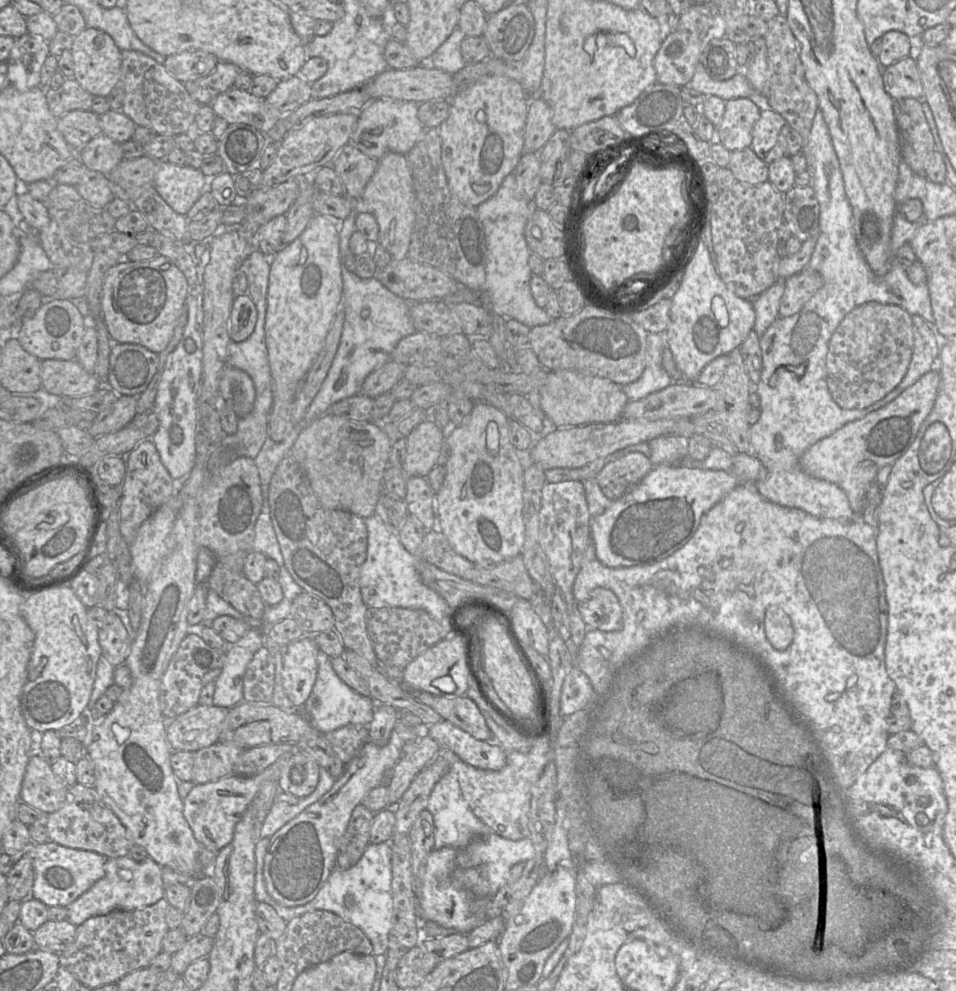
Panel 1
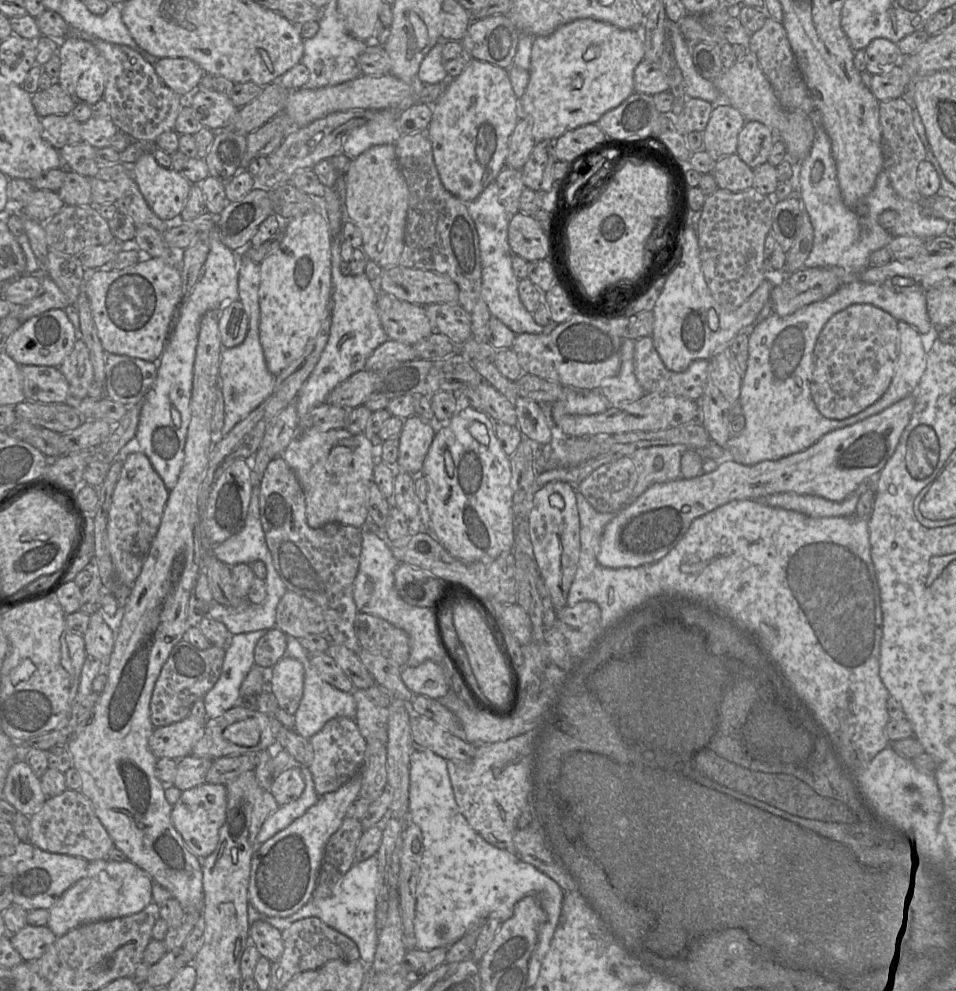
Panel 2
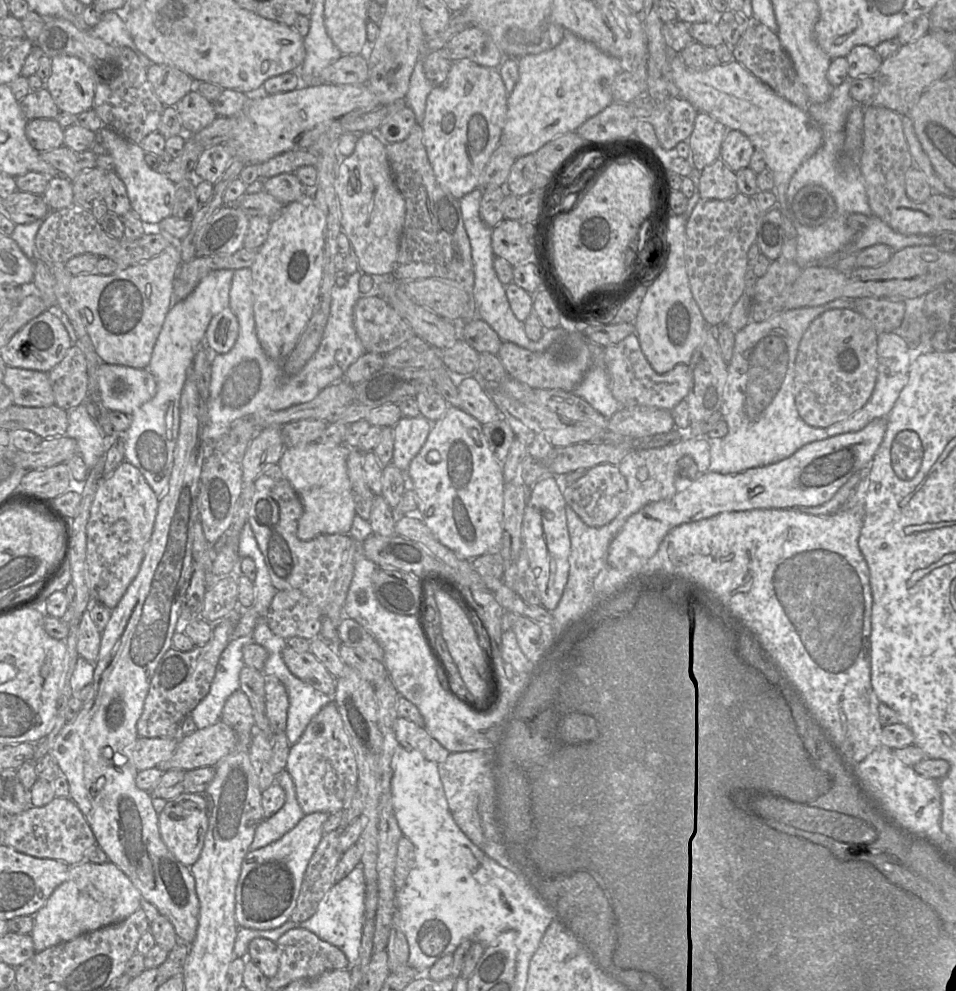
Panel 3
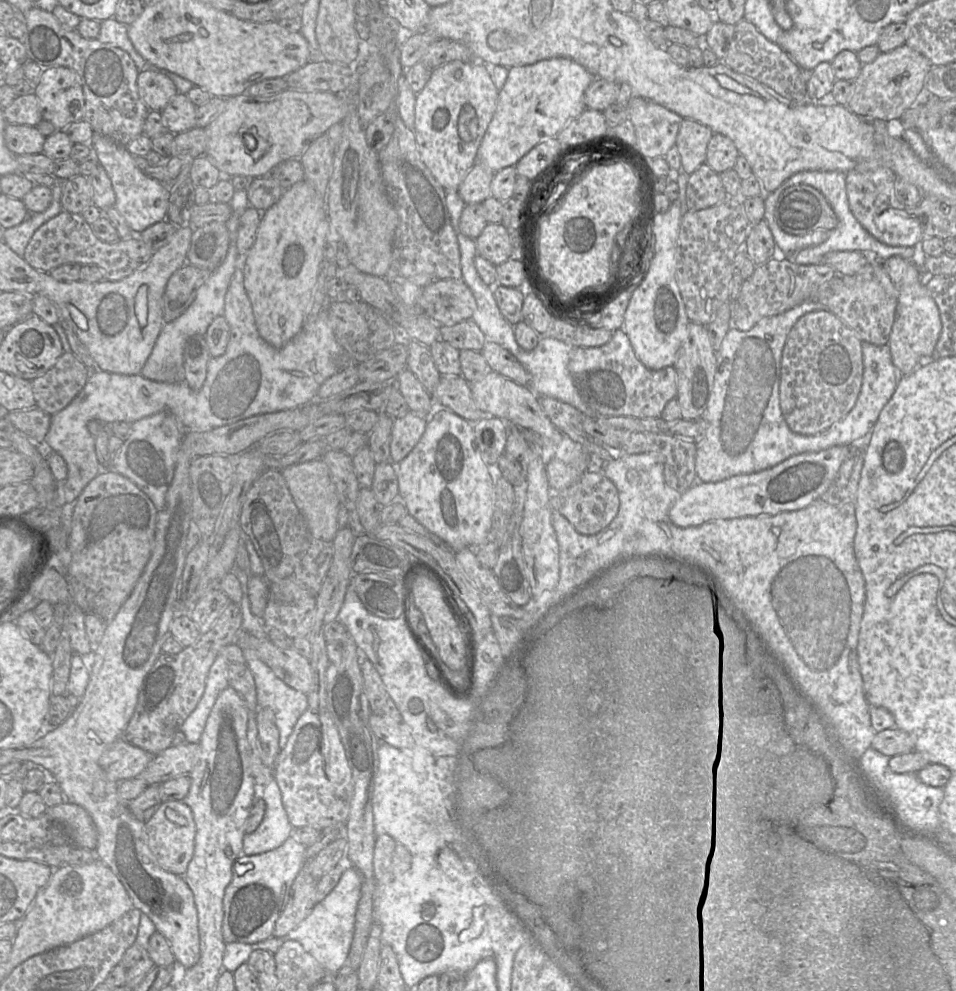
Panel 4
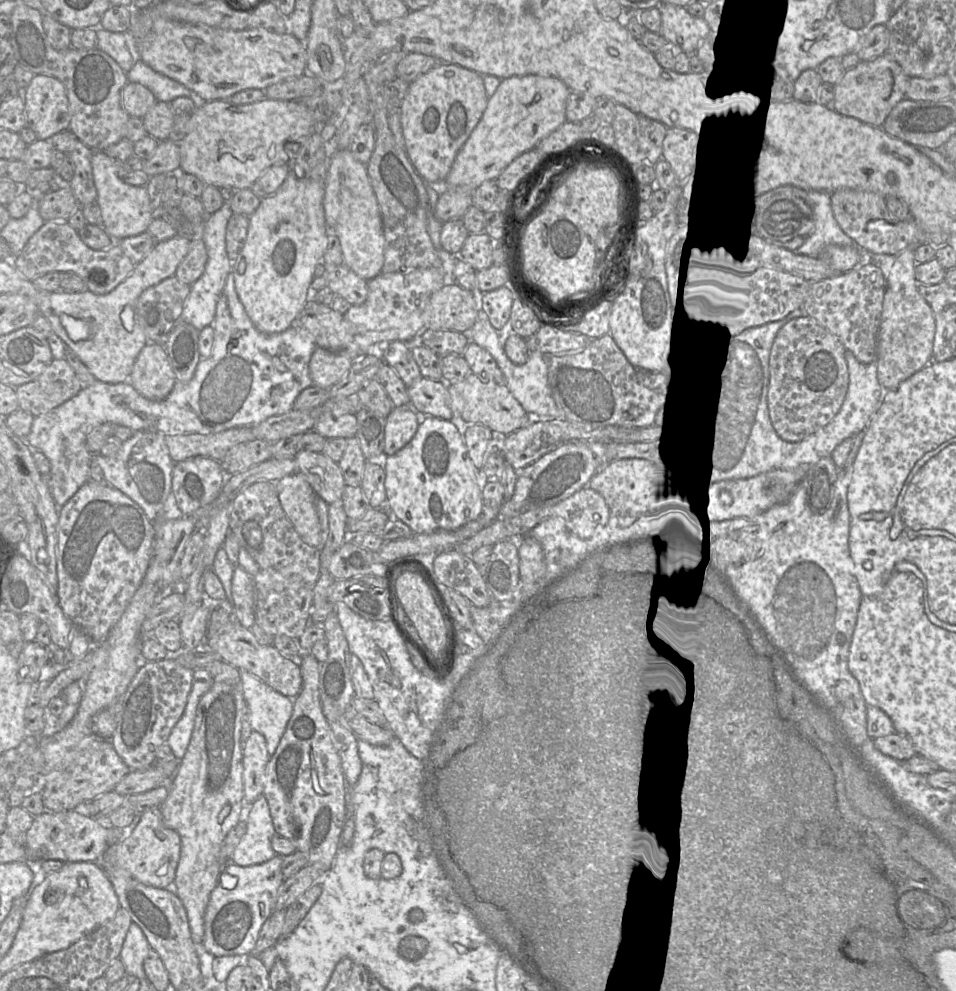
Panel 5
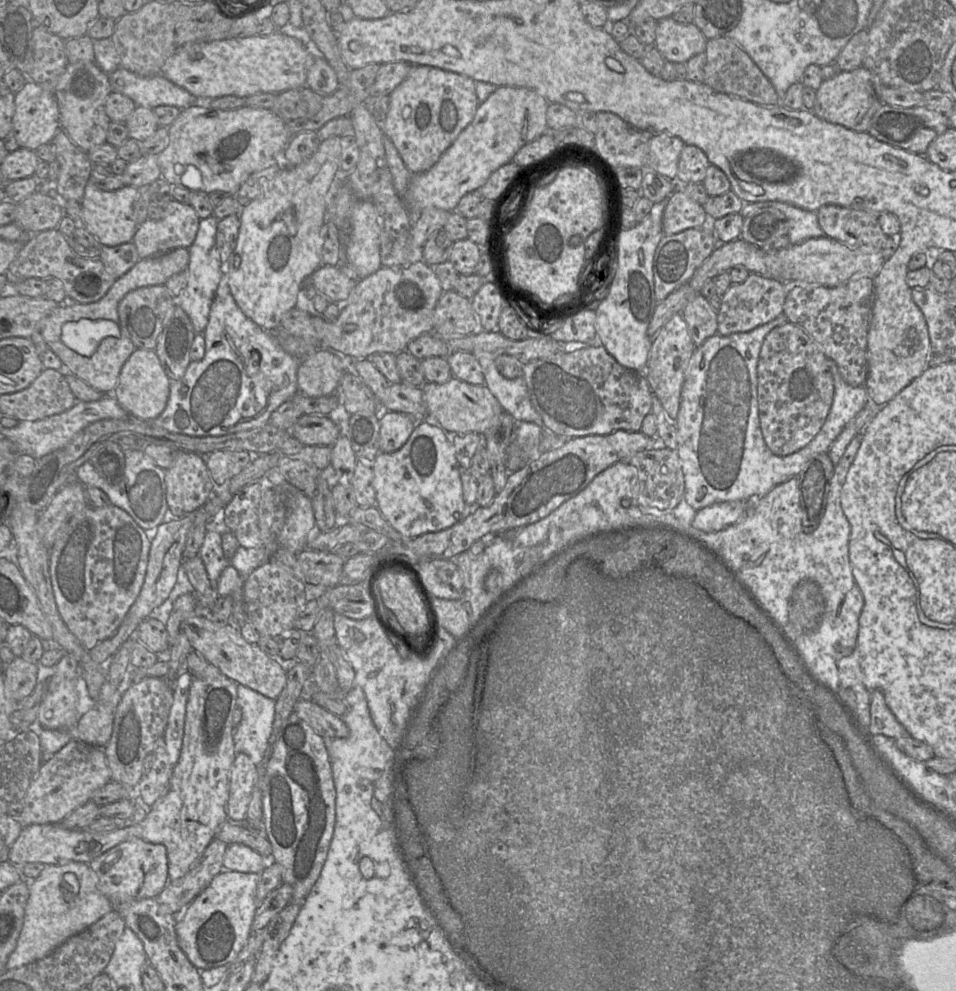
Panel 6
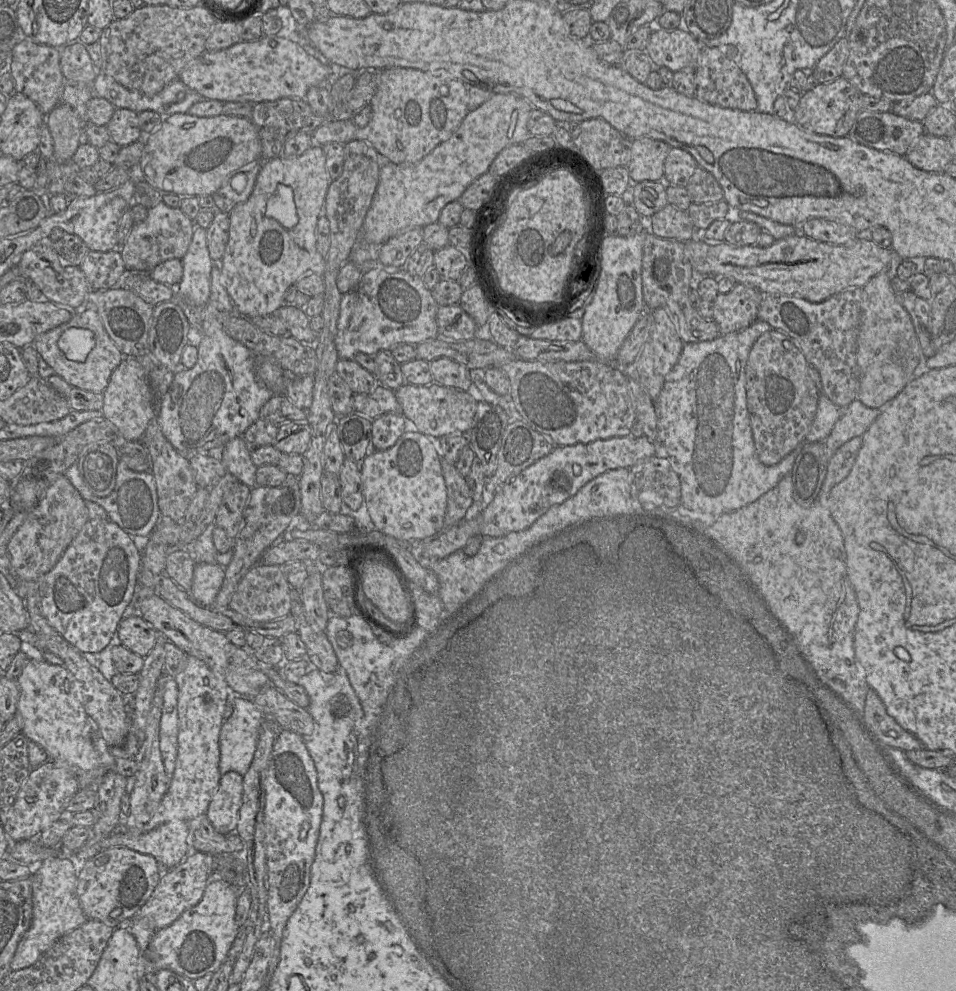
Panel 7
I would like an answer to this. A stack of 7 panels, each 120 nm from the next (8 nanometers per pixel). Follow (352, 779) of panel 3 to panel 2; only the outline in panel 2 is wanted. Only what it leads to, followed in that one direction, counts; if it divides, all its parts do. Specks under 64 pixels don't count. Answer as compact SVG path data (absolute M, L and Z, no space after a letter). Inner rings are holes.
M335 717L325 723L322 729L310 739L314 757L308 769L312 775L314 788L319 796L338 790L362 771L366 741L352 718Z

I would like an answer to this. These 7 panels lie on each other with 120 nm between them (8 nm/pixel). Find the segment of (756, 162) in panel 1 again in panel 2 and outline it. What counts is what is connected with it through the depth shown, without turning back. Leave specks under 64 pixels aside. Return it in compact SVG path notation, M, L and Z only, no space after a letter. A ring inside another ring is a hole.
M736 153L717 160L711 174L718 188L732 192L747 190L753 184L753 169Z

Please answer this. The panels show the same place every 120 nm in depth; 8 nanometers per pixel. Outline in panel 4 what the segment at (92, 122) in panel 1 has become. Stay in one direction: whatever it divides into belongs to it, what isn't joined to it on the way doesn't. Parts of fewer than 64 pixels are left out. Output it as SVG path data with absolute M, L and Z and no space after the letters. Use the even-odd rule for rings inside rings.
M7 124L4 132L6 147L15 155L39 154L46 137L35 126Z

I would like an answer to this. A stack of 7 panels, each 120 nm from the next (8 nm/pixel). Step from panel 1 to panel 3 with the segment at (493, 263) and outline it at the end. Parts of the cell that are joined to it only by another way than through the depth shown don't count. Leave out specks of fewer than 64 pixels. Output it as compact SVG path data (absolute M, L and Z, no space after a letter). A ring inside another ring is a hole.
M474 189L460 199L464 227L471 246L474 270L473 293L477 317L484 320L498 334L503 342L512 342L533 352L545 351L557 338L567 334L569 329L560 326L547 329L537 341L532 341L527 337L524 329L524 322L518 320L512 312L506 296L505 285L499 281L493 268L493 259L495 255L491 245L492 228L487 226L480 217L479 207L481 197L482 189Z

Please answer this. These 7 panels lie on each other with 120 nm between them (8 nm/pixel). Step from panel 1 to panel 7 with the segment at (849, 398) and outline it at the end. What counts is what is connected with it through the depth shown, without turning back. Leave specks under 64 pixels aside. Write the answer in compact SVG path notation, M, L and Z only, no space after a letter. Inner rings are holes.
M771 329L754 343L749 353L745 389L758 459L765 466L776 465L810 430L821 396L819 374L787 334Z

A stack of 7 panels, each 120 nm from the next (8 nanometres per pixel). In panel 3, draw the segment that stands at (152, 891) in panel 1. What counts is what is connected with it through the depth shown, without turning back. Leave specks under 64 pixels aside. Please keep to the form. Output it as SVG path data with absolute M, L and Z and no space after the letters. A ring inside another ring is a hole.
M82 862L70 866L67 879L34 915L30 935L35 952L72 940L82 934L121 922L141 908L142 896L128 876L115 864Z

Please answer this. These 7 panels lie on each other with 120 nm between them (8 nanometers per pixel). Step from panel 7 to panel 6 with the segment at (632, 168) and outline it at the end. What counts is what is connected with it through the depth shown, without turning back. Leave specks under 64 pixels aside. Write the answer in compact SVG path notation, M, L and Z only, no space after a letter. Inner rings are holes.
M667 133L654 134L650 139L645 170L653 170L669 179L676 179L678 161L684 146L684 141L677 136L673 136Z

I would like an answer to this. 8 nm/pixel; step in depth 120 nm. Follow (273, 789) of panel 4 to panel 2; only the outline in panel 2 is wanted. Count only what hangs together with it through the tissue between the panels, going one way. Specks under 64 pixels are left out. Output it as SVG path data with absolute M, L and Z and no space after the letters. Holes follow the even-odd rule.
M308 767L301 768L305 783L302 794L295 801L280 806L265 819L255 838L254 852L259 849L262 843L288 827L293 821L301 817L311 806L317 803L320 796L315 791L312 775Z

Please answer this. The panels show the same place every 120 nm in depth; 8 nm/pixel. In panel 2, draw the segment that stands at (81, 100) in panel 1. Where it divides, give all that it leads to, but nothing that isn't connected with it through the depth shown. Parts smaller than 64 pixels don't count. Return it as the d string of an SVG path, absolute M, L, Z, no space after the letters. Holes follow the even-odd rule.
M58 82L46 90L35 92L31 101L37 115L41 118L49 115L69 114L77 105Z

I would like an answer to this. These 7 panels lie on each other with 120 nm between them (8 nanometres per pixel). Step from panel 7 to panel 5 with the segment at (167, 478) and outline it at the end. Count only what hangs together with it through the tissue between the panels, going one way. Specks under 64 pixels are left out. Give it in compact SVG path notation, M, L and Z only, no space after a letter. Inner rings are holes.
M194 457L177 462L172 471L172 489L182 515L190 514L215 500L227 479L220 461Z

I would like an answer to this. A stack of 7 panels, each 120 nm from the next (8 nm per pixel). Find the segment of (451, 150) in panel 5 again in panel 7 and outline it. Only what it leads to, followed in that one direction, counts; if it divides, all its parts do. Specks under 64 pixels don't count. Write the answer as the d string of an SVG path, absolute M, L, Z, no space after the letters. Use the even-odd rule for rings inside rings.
M388 68L378 72L376 92L369 103L372 118L366 127L356 131L356 138L372 145L396 165L414 165L448 140L468 114L467 84L445 71L421 71L414 68Z

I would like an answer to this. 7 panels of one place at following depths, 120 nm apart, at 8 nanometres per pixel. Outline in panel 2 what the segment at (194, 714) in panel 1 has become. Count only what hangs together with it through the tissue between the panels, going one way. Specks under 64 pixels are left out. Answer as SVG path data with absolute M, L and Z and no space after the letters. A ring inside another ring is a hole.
M187 716L179 722L155 728L148 745L158 758L179 760L190 755L195 743L202 738L206 721Z

